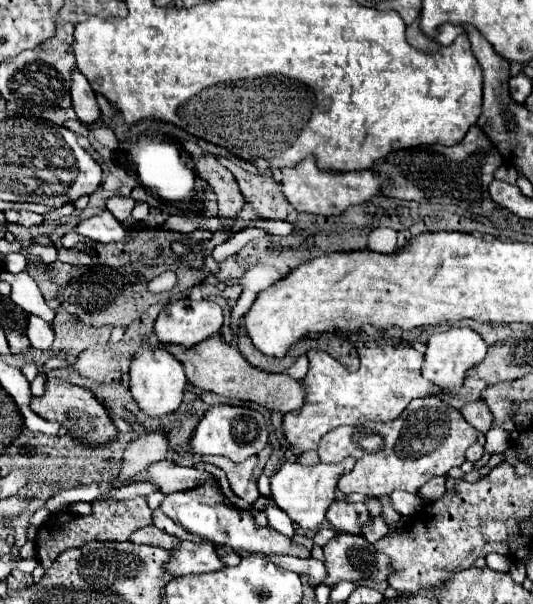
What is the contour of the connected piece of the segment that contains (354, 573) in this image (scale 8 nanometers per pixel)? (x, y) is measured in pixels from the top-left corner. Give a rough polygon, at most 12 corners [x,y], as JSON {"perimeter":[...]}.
{"perimeter":[[339,532],[323,546],[331,586],[379,584],[389,560],[363,536]]}

